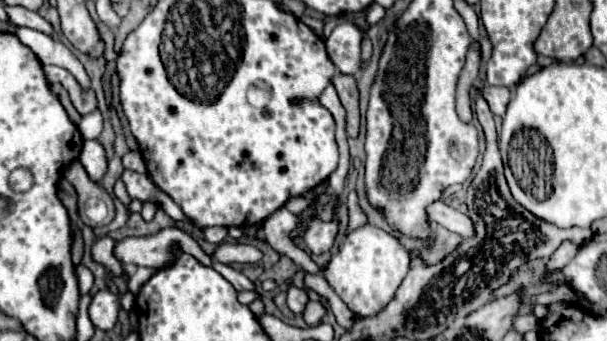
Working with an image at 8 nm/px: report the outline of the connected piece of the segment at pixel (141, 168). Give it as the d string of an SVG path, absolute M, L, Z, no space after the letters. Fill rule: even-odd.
M129 151L125 157L123 157L123 167L125 169L131 169L131 171L137 171L137 173L145 173L145 161L141 157L139 151Z

